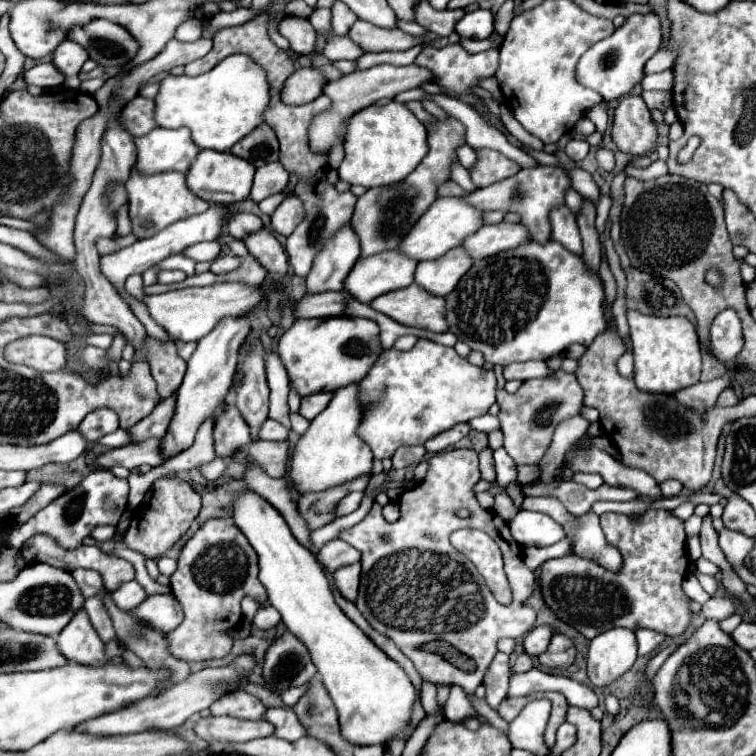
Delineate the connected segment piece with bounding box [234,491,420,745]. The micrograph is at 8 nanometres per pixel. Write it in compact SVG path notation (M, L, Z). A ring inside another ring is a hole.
M244 491L234 503L234 523L238 525L238 529L246 535L246 539L258 553L260 581L268 589L270 605L280 611L282 623L286 625L286 629L290 633L296 633L296 637L306 645L306 649L310 649L310 657L322 677L322 683L328 689L338 709L342 737L354 745L372 745L372 743L362 743L362 741L382 741L378 745L386 745L392 739L408 739L414 731L412 707L420 699L420 691L412 685L406 671L396 661L392 661L386 653L382 653L374 645L374 641L370 641L370 637L366 637L366 633L362 633L362 629L358 629L338 609L334 595L330 591L330 581L326 579L322 567L318 565L316 557L294 539L284 517L258 493Z

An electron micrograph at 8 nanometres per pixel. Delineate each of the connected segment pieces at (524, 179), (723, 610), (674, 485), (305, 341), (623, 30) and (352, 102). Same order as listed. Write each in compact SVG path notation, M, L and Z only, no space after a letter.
M532 167L522 169L512 177L506 177L502 181L496 181L490 187L476 189L468 197L464 197L468 203L472 203L478 209L484 211L514 211L522 215L522 223L530 229L532 239L538 243L546 243L550 239L550 209L564 205L564 191L570 187L570 179L566 173L558 167Z
M712 597L708 603L704 603L702 607L702 617L708 617L708 619L726 619L734 613L736 609L736 599L732 597Z
M670 479L670 481L660 483L660 489L662 489L662 495L664 495L664 497L674 497L674 495L678 495L678 493L682 491L682 483Z
M346 315L330 319L298 319L278 341L278 355L302 397L358 383L366 377L382 351L378 325L370 319Z
M634 13L610 37L598 41L580 57L576 65L576 81L600 93L604 101L624 97L628 95L628 91L632 91L636 83L642 81L646 61L660 49L660 45L662 45L660 19L654 13L646 13L646 15Z
M376 65L376 67L370 67L366 71L354 71L352 75L346 75L342 77L340 81L330 81L326 83L324 87L324 93L330 97L332 105L330 109L322 111L320 115L316 115L308 127L308 145L310 145L310 151L316 153L316 155L330 155L332 147L336 147L338 143L344 141L344 133L346 133L346 127L344 123L354 115L358 113L360 109L364 107L370 107L374 105L378 99L392 99L396 93L402 93L402 91L408 91L408 89L414 89L422 83L428 83L432 77L426 69L420 69L418 65L406 65L406 67L394 67L394 65Z

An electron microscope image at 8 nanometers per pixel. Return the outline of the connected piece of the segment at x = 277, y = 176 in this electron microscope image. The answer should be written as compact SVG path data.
M268 163L256 171L250 199L254 203L260 203L270 195L284 193L286 185L288 185L288 171L280 163Z

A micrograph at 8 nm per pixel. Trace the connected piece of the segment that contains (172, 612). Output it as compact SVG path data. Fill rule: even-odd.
M172 593L152 595L150 599L146 599L140 607L136 607L130 613L162 633L174 631L184 621L182 605L178 605L178 601Z

